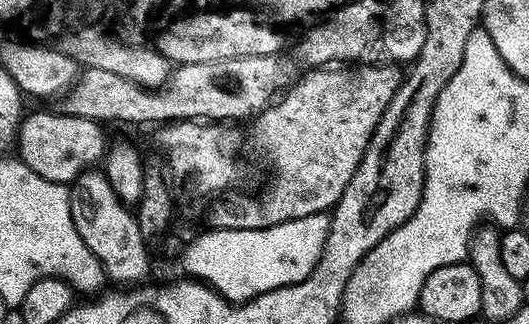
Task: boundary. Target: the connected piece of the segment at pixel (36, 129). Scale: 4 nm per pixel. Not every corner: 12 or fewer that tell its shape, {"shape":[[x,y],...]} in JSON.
{"shape":[[25,114],[19,162],[71,185],[105,158],[93,119]]}

